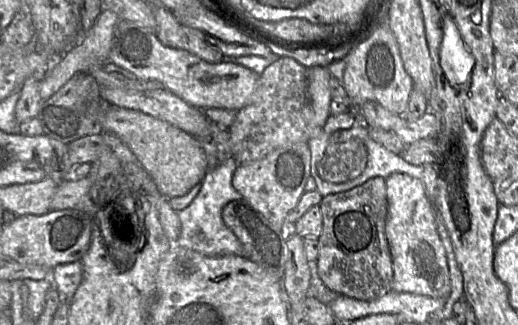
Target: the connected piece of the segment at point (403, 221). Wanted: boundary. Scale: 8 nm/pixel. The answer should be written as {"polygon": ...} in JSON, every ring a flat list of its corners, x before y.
{"polygon":[[402,173,385,179,387,218,385,237,389,246,393,280,391,290,426,295,444,301,451,294,445,248,437,232,435,209,421,181]]}

